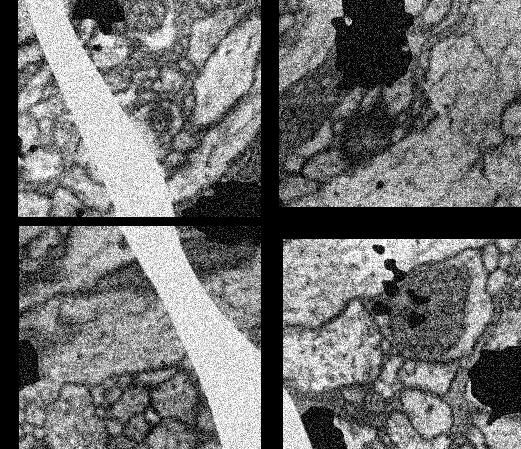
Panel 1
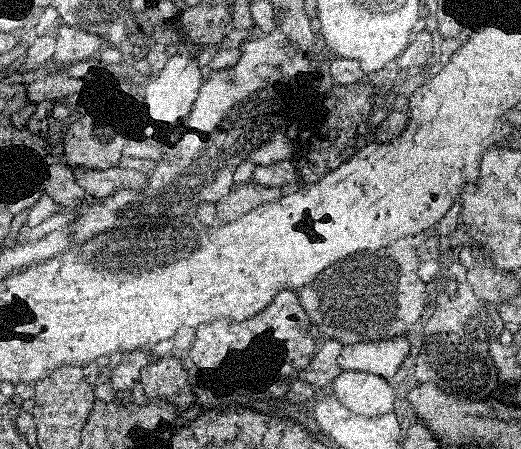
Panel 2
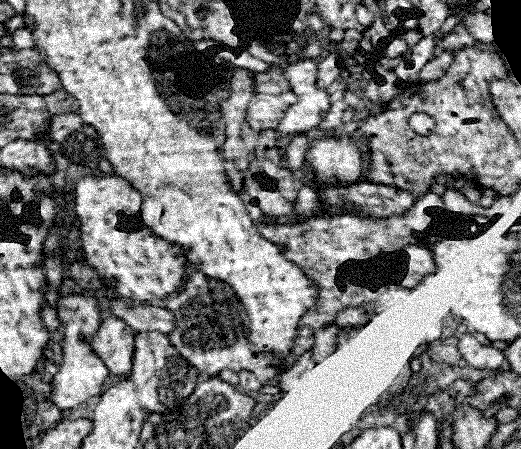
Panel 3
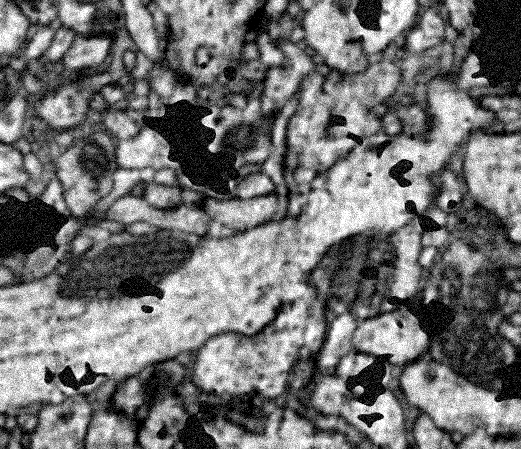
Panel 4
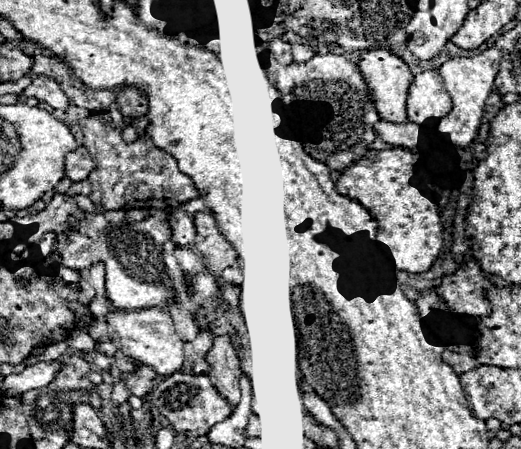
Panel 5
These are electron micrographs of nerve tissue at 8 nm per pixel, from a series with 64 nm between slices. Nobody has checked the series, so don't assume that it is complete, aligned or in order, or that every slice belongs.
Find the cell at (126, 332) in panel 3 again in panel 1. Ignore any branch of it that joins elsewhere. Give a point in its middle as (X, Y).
(428, 414)

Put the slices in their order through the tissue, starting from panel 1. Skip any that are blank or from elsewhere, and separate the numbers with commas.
1, 2, 5, 4, 3

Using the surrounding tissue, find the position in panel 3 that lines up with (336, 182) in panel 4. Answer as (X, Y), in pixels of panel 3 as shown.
(283, 271)

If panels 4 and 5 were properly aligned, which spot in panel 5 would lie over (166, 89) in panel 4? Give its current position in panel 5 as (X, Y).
(101, 337)

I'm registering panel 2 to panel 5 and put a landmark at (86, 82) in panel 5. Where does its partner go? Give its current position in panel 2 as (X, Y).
(427, 90)

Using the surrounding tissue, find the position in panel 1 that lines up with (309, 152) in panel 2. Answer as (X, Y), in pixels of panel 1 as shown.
(350, 141)

